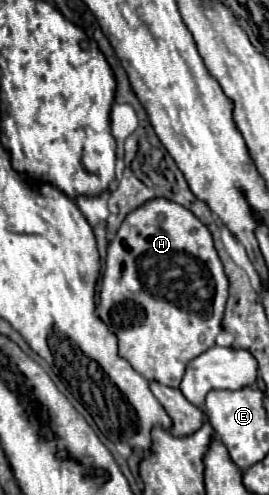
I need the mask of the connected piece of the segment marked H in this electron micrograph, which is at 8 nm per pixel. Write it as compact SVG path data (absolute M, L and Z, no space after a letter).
M154 198L126 216L108 246L98 316L118 336L120 356L126 358L136 372L148 380L178 388L186 364L216 344L214 340L222 330L226 298L228 278L216 254L212 234L190 210L166 198Z

